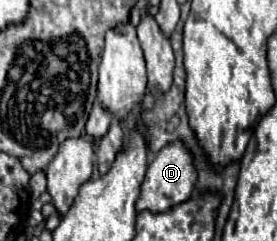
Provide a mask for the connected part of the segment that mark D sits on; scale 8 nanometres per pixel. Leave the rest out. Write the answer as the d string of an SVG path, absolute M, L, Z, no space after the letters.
M177 141L163 147L147 167L147 175L141 183L141 195L135 203L137 213L139 211L167 211L167 207L177 207L179 203L185 203L187 199L191 199L195 179L197 179L197 173L193 169L193 159L187 153L185 145Z

